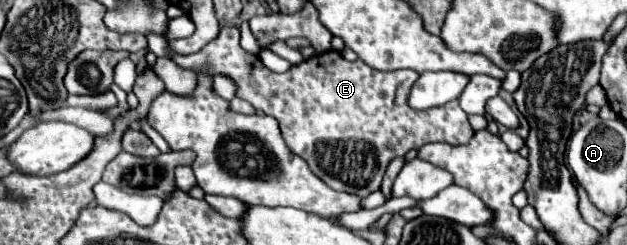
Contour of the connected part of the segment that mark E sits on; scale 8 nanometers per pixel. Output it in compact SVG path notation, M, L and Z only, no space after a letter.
M223 26L219 36L215 40L211 40L205 48L201 48L195 54L183 56L177 52L171 52L167 46L167 40L163 36L159 36L155 32L147 34L149 50L153 50L155 56L171 56L171 60L185 70L203 70L205 68L205 72L211 76L223 74L223 76L231 78L237 84L235 96L251 102L251 106L255 110L263 110L267 116L273 116L279 122L283 140L287 142L289 150L293 154L305 158L309 168L333 190L349 192L349 194L357 194L357 196L365 198L367 194L371 194L373 190L379 188L383 172L393 158L405 156L409 150L417 150L429 142L447 142L453 146L467 144L475 134L469 124L469 116L461 110L457 100L443 104L443 106L437 106L433 110L425 110L425 112L417 112L407 106L409 88L413 86L413 82L419 76L413 70L381 72L381 70L367 66L363 60L347 62L339 52L329 50L329 52L311 56L309 60L293 66L285 74L277 74L277 72L269 70L255 54L243 50L239 38L241 38L239 28Z

